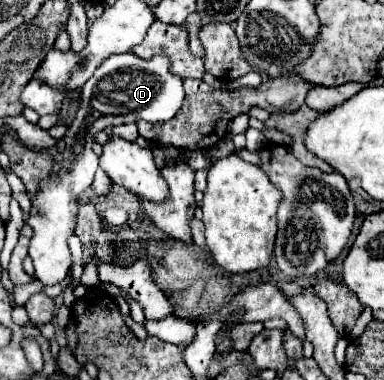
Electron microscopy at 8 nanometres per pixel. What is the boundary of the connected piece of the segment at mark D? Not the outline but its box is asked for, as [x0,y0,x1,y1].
[26,53,184,285]

